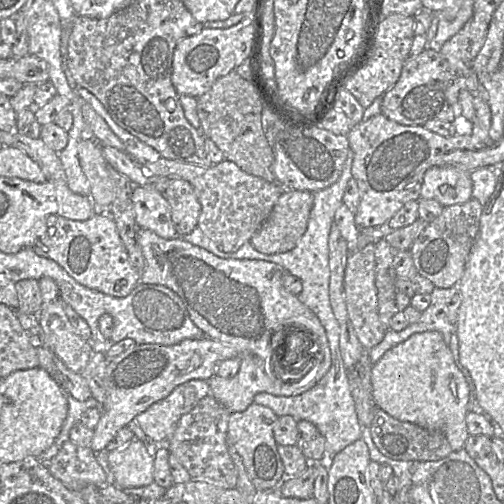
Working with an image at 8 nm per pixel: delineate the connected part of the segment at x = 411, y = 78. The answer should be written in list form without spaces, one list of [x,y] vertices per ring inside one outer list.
[[[426,48],[406,59],[398,81],[381,97],[381,113],[406,126],[424,125],[433,119],[453,122],[458,116],[460,92],[479,93],[480,85],[471,64],[447,58],[439,50]]]

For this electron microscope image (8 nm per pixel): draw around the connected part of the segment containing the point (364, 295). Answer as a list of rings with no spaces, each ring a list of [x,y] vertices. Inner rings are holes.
[[[369,243],[364,249],[349,254],[344,275],[345,303],[349,319],[358,339],[366,349],[379,344],[389,330],[381,323],[378,316],[375,266],[375,243]]]

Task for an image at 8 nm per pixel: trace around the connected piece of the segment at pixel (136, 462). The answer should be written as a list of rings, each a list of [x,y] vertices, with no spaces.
[[[134,439],[124,447],[110,451],[108,463],[115,483],[122,488],[142,487],[154,482],[154,454],[151,451],[151,442]]]

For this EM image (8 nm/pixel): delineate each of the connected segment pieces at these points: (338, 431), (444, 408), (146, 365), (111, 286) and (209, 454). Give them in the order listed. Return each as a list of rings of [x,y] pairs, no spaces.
[[[332,354],[331,360],[332,363],[328,372],[312,388],[305,391],[304,393],[296,396],[284,397],[261,392],[255,395],[254,403],[269,407],[278,417],[290,415],[296,421],[306,420],[313,423],[325,438],[325,450],[330,455],[334,456],[340,451],[342,451],[344,448],[346,448],[348,445],[362,438],[362,427],[356,413],[354,400],[351,395],[349,382],[346,374],[348,366],[343,365],[341,358],[337,358],[336,362],[333,362]]]
[[[437,331],[414,333],[407,340],[386,351],[372,367],[371,383],[378,408],[400,421],[443,433],[453,451],[464,447],[465,441],[471,435],[465,421],[467,413],[471,412],[468,410],[469,388],[441,333]]]
[[[211,338],[185,339],[174,345],[136,344],[117,357],[109,360],[105,372],[106,398],[102,405],[100,419],[93,430],[90,448],[94,452],[105,450],[115,434],[126,427],[134,418],[154,403],[166,398],[177,386],[192,379],[209,380],[216,375],[218,365],[233,357],[241,357],[238,350]]]
[[[97,213],[85,221],[50,215],[45,238],[34,250],[38,256],[57,262],[78,283],[110,296],[126,297],[141,280],[142,272],[131,264],[116,224],[107,213]]]
[[[207,395],[190,412],[179,419],[165,446],[169,454],[177,458],[192,479],[206,480],[226,489],[236,487],[237,469],[229,454],[227,442],[230,414],[231,412],[213,396]]]

